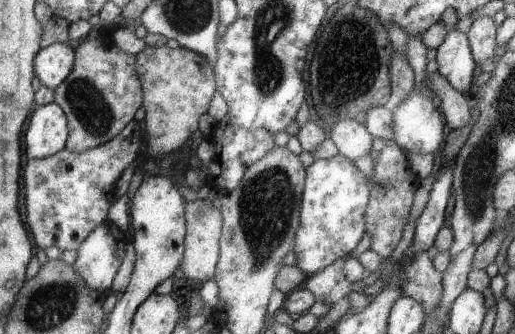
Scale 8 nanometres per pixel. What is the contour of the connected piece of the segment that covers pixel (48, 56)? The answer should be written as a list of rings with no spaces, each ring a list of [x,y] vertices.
[[[52,43],[35,55],[35,75],[43,86],[54,91],[71,72],[74,56],[73,44]]]

